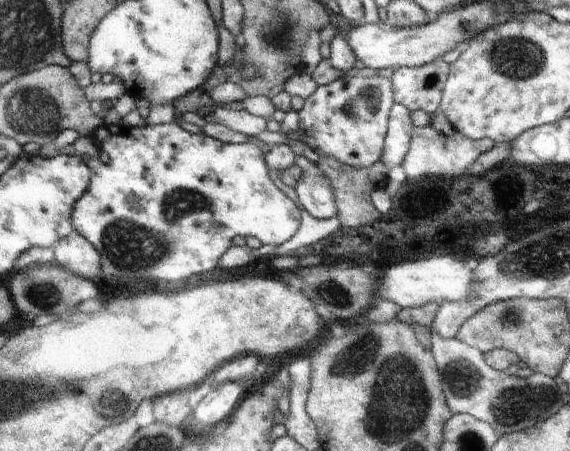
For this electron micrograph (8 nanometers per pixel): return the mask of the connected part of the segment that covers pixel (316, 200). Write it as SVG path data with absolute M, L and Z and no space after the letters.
M297 149L296 155L295 165L302 168L302 178L293 190L298 202L316 220L336 217L338 212L332 184L322 176L317 163L306 159L301 149Z

